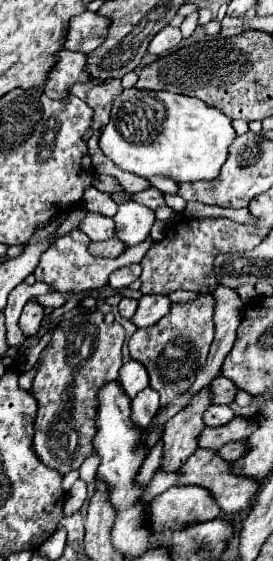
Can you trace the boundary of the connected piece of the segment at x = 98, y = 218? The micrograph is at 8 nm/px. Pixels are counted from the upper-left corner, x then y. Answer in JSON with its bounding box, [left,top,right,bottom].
[80,213,114,241]

